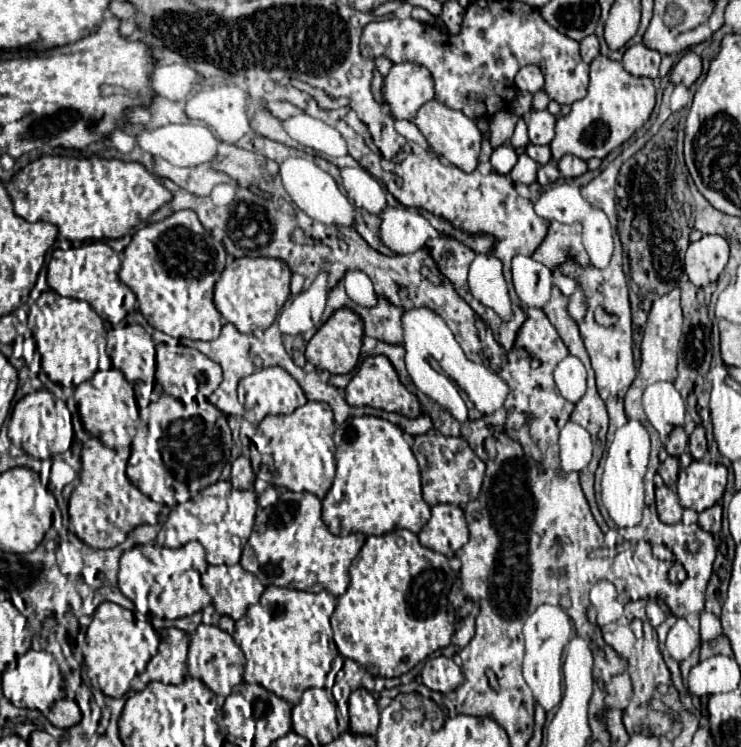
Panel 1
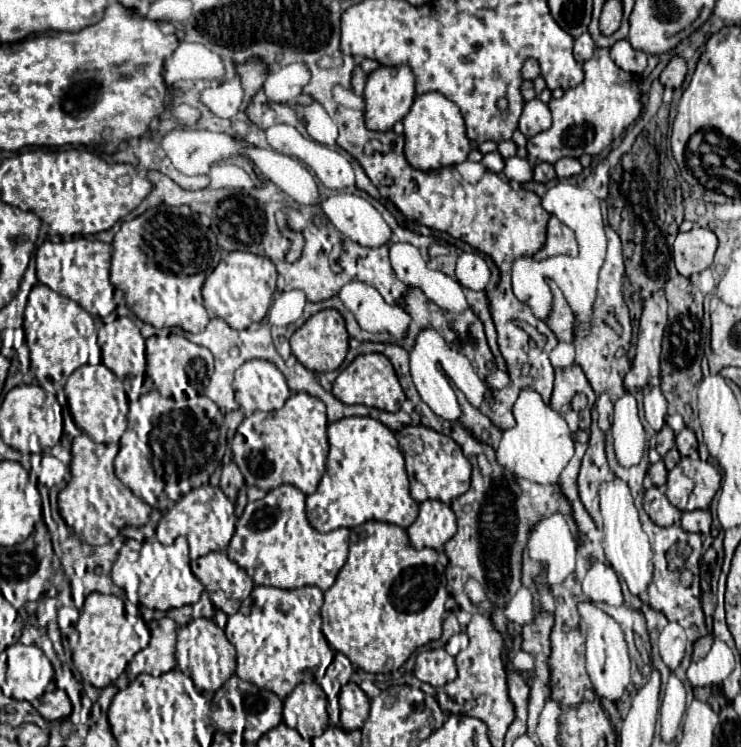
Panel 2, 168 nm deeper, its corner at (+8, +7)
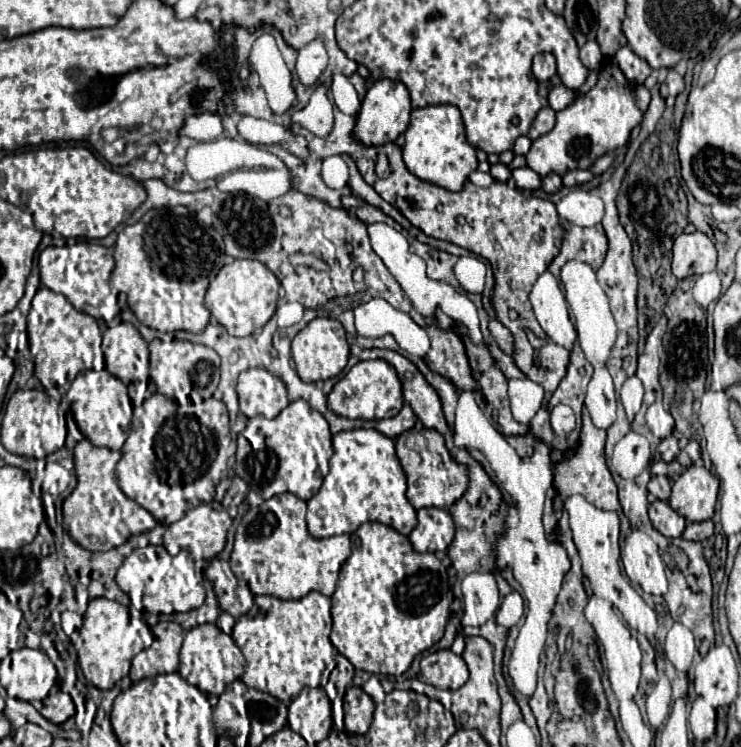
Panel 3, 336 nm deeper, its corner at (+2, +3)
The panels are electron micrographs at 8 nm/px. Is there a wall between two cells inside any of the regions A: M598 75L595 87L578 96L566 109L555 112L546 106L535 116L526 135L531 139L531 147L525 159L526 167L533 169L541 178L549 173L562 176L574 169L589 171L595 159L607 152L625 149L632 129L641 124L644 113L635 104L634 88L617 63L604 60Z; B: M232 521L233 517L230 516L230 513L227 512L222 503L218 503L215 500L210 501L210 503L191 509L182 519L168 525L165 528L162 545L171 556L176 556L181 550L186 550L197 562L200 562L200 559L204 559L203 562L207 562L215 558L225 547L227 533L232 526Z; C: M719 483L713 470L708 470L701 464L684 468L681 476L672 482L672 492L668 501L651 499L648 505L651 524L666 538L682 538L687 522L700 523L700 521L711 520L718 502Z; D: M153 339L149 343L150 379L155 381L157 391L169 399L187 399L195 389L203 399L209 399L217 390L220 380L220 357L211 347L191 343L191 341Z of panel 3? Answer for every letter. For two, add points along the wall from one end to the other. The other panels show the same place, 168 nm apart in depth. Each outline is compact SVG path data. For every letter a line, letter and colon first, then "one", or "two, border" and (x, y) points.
A: two, border (556, 112), (554, 125), (546, 133), (531, 142)
B: one
C: two, border (668, 501), (668, 504), (688, 521)
D: one

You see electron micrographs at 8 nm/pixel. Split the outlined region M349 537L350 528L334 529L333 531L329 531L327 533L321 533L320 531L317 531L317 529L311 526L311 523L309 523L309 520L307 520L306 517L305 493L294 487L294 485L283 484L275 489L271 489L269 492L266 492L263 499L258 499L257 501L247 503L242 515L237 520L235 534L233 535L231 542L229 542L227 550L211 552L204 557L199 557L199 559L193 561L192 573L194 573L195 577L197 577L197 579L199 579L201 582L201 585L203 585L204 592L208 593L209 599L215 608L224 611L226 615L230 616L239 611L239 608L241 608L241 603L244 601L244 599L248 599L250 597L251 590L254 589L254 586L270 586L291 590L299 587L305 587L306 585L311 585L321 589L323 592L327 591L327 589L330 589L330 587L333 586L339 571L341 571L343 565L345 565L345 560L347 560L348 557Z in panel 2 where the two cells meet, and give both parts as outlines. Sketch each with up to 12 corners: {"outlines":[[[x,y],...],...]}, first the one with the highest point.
{"outlines":[[[291,484],[247,503],[227,555],[254,586],[327,591],[350,528]],[[226,550],[193,561],[192,573],[228,616],[254,582]]]}

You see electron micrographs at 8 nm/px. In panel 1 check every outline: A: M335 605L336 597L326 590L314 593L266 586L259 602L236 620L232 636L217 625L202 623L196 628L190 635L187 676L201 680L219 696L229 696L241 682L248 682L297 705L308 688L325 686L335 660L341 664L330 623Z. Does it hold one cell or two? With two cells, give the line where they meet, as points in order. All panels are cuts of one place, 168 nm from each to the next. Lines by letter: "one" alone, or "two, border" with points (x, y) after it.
A: two, border (232, 636), (245, 659), (243, 667), (244, 681)

